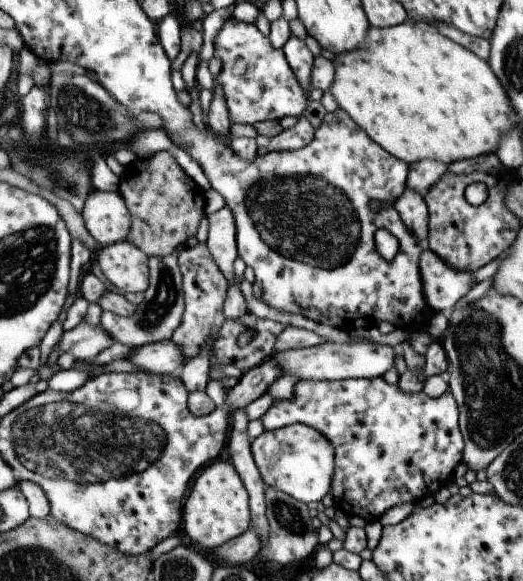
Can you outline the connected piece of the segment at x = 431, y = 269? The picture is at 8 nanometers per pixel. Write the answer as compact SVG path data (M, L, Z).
M427 247L421 251L418 264L423 299L434 312L450 311L473 285L473 273L453 269Z

